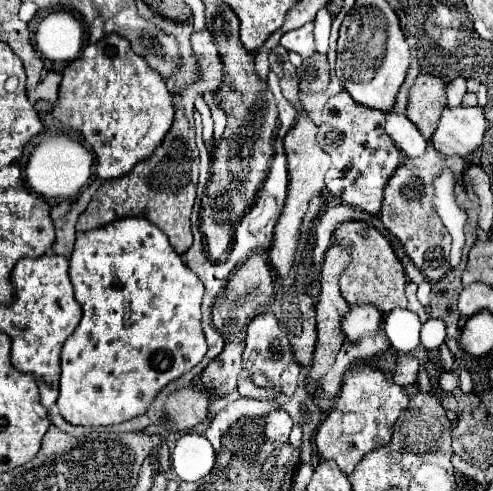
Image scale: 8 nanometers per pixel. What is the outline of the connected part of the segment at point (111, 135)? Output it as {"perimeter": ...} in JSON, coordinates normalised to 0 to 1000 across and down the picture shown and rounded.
{"perimeter":[[[219,69],[203,86],[174,94],[166,110],[134,134],[105,232],[130,257],[162,269],[170,289],[191,305],[195,358],[203,367],[252,358],[272,342],[272,334],[296,326],[333,285],[353,248],[353,216],[349,196],[337,179],[337,163],[316,143],[308,143],[292,118],[272,110],[260,81],[252,81],[243,69]]]}

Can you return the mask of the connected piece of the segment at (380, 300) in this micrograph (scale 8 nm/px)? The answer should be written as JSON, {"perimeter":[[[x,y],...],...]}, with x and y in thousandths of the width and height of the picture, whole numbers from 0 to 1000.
{"perimeter":[[[702,452],[677,468],[673,497],[682,497],[682,489],[710,509],[710,538],[690,562],[690,599],[706,619],[746,615],[763,619],[775,635],[824,627],[819,582],[828,566],[779,477],[771,477],[759,460],[746,460],[742,452]]]}

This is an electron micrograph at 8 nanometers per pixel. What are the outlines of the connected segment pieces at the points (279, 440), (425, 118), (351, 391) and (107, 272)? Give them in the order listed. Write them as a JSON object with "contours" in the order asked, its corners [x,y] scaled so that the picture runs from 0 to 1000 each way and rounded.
{"contours":[[[[556,835],[540,851],[540,892],[552,896],[560,912],[572,912],[572,904],[584,900],[588,880],[592,880],[592,851],[576,835]]],[[[852,151],[840,175],[832,179],[832,208],[824,236],[844,253],[844,261],[864,285],[876,281],[901,216],[905,216],[901,163],[888,155]]],[[[718,741],[694,778],[694,798],[677,835],[657,851],[641,880],[641,912],[653,937],[677,937],[698,965],[714,965],[722,945],[738,925],[755,921],[763,908],[791,900],[795,864],[807,843],[828,827],[828,807],[815,786],[799,782],[779,766],[775,754],[763,754],[746,741]]],[[[247,444],[154,481],[142,521],[142,570],[170,644],[126,709],[122,843],[158,868],[223,868],[268,855],[308,827],[320,798],[369,762],[385,758],[418,721],[418,688],[406,664],[414,587],[402,562],[377,546],[349,509],[337,477],[296,444]]]]}

